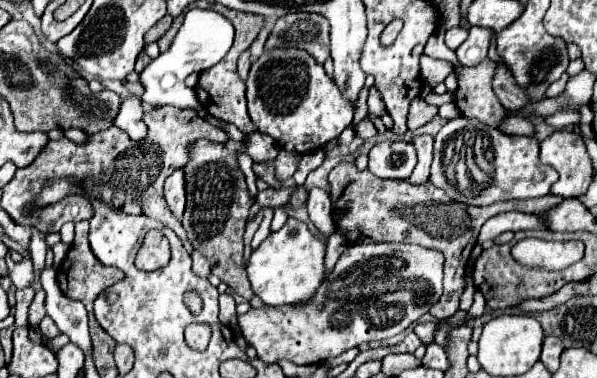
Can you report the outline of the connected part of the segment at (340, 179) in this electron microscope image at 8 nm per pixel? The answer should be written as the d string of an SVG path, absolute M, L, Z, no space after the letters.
M338 164L330 172L330 186L332 186L332 200L334 200L334 210L342 212L344 204L348 204L346 216L338 222L340 228L348 232L348 242L400 242L400 244L418 244L424 248L432 248L444 254L444 294L438 300L436 306L432 306L432 316L438 320L444 320L452 316L458 310L460 296L464 292L464 270L466 262L470 256L472 246L476 244L480 226L484 224L486 218L500 214L500 212L510 212L512 208L522 208L516 212L526 212L528 208L530 214L542 214L558 204L562 204L566 198L546 194L534 200L514 200L514 202L500 202L496 204L498 212L494 212L494 206L488 208L476 208L476 206L466 206L460 202L450 200L440 192L440 188L434 188L430 182L412 186L406 180L382 180L372 176L368 170L358 172L354 164Z

